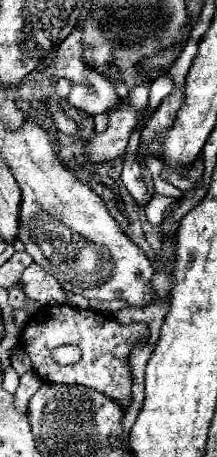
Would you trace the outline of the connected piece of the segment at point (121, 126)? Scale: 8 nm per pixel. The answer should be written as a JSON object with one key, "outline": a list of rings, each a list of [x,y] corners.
{"outline":[[[142,83],[132,89],[128,103],[122,101],[118,109],[110,111],[110,123],[104,133],[94,135],[84,147],[84,157],[88,163],[104,163],[124,155],[130,135],[136,127],[138,111],[142,111],[148,103],[150,83]]]}

